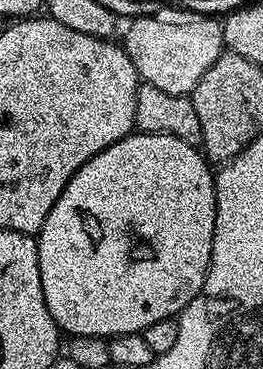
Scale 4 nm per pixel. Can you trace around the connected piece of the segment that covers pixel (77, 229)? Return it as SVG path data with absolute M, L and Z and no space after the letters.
M130 133L124 139L115 141L115 145L111 145L95 157L91 157L91 161L87 161L87 165L80 167L75 173L75 177L71 177L71 181L63 189L59 201L55 201L55 205L51 205L51 213L47 213L47 221L43 221L40 232L36 236L43 297L47 301L47 309L58 328L69 337L74 335L112 337L127 333L144 333L148 327L155 325L155 321L180 316L183 308L194 297L200 295L205 284L205 278L211 265L216 216L215 171L210 160L192 143L183 141L174 135Z

